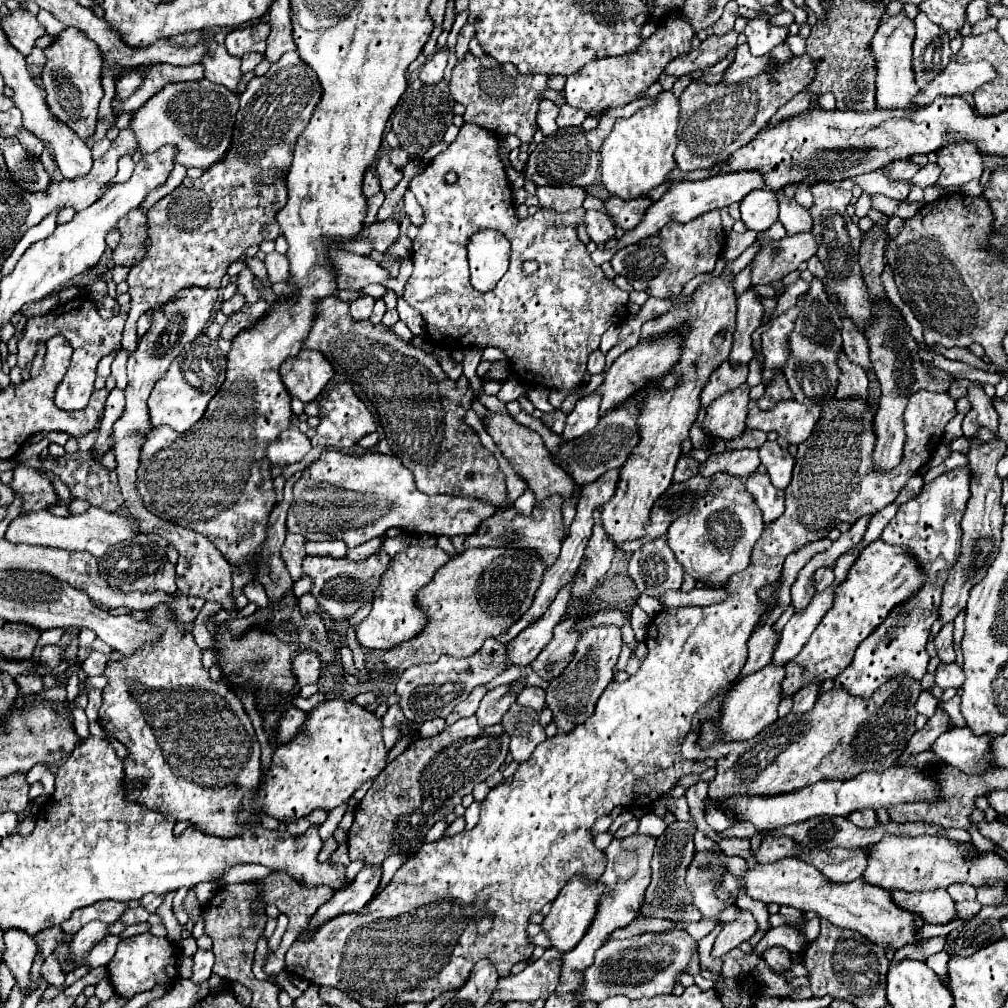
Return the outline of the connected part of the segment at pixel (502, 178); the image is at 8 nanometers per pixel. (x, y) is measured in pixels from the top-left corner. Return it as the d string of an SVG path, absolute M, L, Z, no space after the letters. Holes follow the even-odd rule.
M464 122L460 126L458 138L440 152L424 172L412 178L410 190L424 208L426 222L412 246L414 272L404 288L404 300L422 314L426 322L428 336L444 346L494 346L504 352L512 370L530 386L544 386L548 390L572 392L582 386L586 372L586 360L592 350L600 346L600 336L612 326L620 324L626 316L628 292L620 290L612 280L608 280L600 266L590 260L586 246L580 242L576 226L582 224L582 214L586 208L556 212L538 210L534 216L518 220L512 206L512 192L504 172L504 166L496 154L498 140L488 130ZM448 172L458 174L456 184L446 184L444 176ZM480 228L502 228L502 234L512 244L510 268L490 292L478 292L470 284L468 262L466 262L466 240ZM526 260L536 260L538 270L534 274L524 274L522 264Z

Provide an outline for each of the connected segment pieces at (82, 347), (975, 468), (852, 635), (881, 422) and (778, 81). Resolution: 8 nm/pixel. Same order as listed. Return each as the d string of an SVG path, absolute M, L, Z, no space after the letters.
M78 296L66 304L60 304L58 308L54 308L52 312L44 314L44 316L34 316L28 320L26 336L18 342L18 368L24 372L28 366L32 366L40 342L50 340L52 336L64 336L70 342L70 346L74 348L74 356L72 356L72 362L68 366L66 376L62 378L62 382L56 388L54 402L64 412L84 410L88 400L90 400L90 394L94 392L96 364L100 362L100 358L108 356L110 352L120 348L124 322L126 322L126 314L118 314L112 320L104 320L98 314L98 308L90 298Z
M998 438L990 444L970 446L970 452L968 452L968 462L970 462L968 466L972 472L970 500L968 500L968 506L966 506L966 512L962 518L964 536L962 536L960 558L954 564L954 568L950 570L950 576L944 584L944 594L942 594L942 604L940 604L940 620L944 624L952 622L956 618L956 614L966 608L970 588L986 576L986 570L990 568L990 564L994 562L994 558L998 554L1000 528L1004 524L1004 506L1000 504L1002 480L996 474L996 464L1004 452L1006 452L1006 442L1002 442Z
M874 540L860 552L858 560L850 568L846 582L840 582L834 590L832 608L824 614L822 622L812 632L810 640L802 648L802 652L786 664L786 676L782 680L782 698L790 698L802 686L810 686L814 682L824 682L836 678L842 668L846 668L854 656L854 650L862 642L862 638L870 636L874 628L886 618L886 614L900 602L906 602L910 594L914 594L926 576L914 562L914 558L898 546L890 546L882 540Z
M876 304L876 314L878 314L878 320L866 332L866 338L870 344L870 360L872 360L876 378L880 380L880 386L882 386L880 408L874 418L874 430L878 438L876 438L872 468L876 472L890 472L902 462L902 454L904 454L906 432L904 432L902 414L908 398L922 388L932 388L934 392L946 392L952 384L952 376L944 370L930 372L922 366L918 356L918 346L910 336L910 328L906 326L906 322L896 310L886 310L886 304Z
M808 54L794 56L782 70L770 80L766 74L748 78L734 86L690 82L680 96L680 118L678 118L678 148L674 152L676 164L682 172L708 170L724 162L730 154L750 142L776 110L786 104L794 94L802 92L814 78L814 64Z

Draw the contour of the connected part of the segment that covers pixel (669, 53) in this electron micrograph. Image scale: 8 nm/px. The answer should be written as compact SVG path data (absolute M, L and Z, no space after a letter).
M678 12L678 18L666 18L658 26L658 30L636 52L618 56L618 58L596 60L592 64L586 64L578 74L570 76L564 86L566 102L570 106L584 108L586 112L600 112L602 114L610 108L622 108L622 106L630 104L632 100L642 98L644 92L664 72L666 62L672 62L676 56L682 56L690 50L692 36L694 36L694 30L682 18L680 12Z

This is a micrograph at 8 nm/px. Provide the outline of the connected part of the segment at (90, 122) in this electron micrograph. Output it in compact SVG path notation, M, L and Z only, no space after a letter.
M66 28L58 36L54 36L54 42L44 48L46 64L42 68L42 88L46 92L46 102L52 110L52 114L62 120L66 126L70 126L82 140L86 140L96 130L98 120L98 104L104 96L102 90L102 54L86 34L80 30Z

